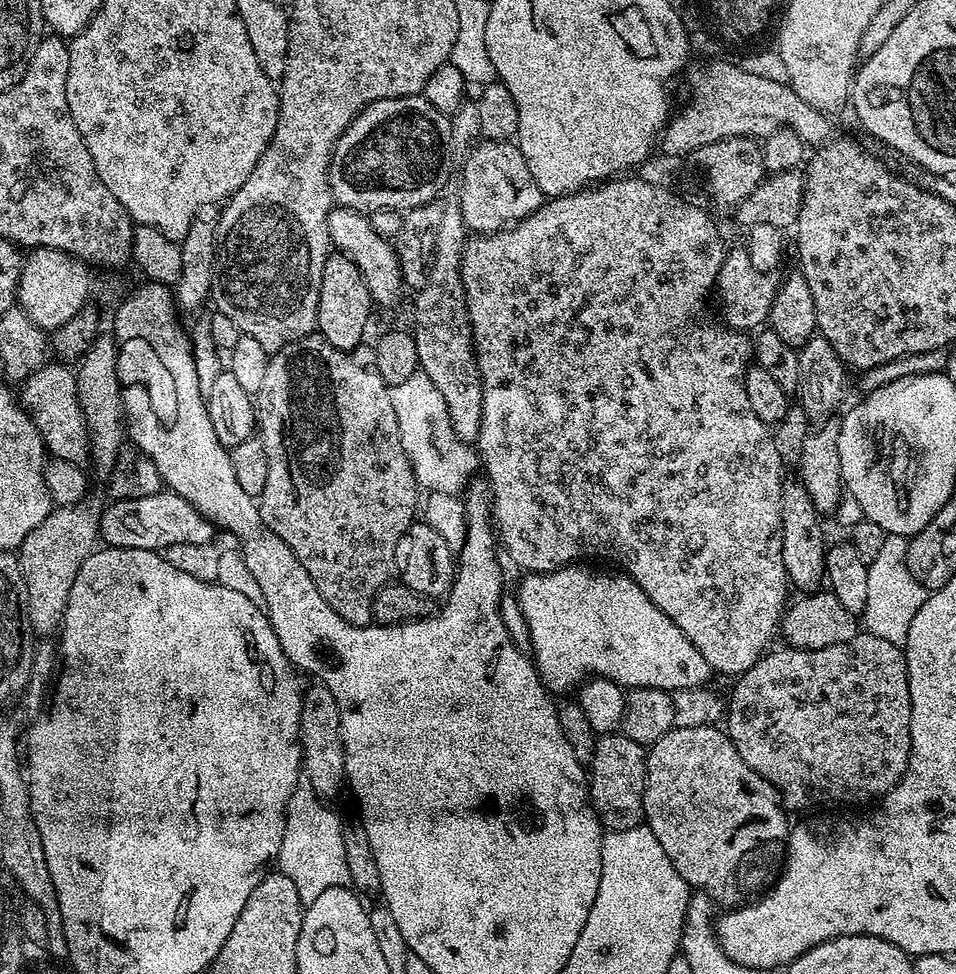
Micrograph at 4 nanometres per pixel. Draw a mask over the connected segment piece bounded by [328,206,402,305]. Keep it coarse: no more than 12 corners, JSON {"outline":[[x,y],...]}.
{"outline":[[333,207],[328,238],[377,305],[402,293],[395,247],[365,213]]}

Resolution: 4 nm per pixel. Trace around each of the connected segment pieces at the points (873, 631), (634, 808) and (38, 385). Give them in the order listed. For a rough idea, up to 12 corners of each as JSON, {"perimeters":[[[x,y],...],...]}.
{"perimeters":[[[885,535],[866,578],[863,627],[903,645],[926,590]],[[619,731],[591,749],[588,794],[607,831],[641,827],[645,745]],[[45,363],[18,400],[58,460],[90,460],[76,373]]]}

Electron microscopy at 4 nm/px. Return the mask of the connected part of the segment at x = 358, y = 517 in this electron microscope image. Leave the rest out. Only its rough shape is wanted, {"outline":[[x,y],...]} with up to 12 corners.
{"outline":[[371,347],[287,349],[268,529],[351,624],[418,485]]}

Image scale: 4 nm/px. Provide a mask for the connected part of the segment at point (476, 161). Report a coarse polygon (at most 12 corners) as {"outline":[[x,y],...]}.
{"outline":[[481,139],[458,180],[465,226],[502,232],[546,199],[519,147]]}

